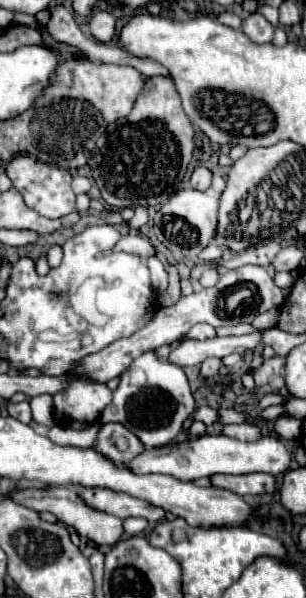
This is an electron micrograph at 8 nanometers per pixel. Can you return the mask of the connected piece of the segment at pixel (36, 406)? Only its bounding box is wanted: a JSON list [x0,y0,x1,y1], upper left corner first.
[29,394,53,426]

